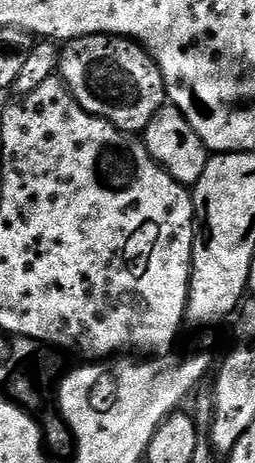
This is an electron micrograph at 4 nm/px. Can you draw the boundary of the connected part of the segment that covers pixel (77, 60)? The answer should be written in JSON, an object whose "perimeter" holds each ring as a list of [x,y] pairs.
{"perimeter":[[[97,33],[65,42],[58,54],[58,72],[78,105],[131,135],[145,134],[148,123],[167,104],[166,84],[157,63],[129,37]]]}

